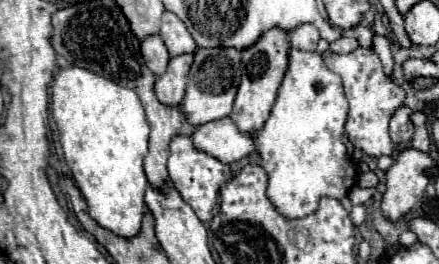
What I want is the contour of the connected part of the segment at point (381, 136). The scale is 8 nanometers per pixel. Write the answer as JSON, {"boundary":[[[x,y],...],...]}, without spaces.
{"boundary":[[[358,47],[346,55],[326,51],[322,57],[326,67],[338,73],[344,81],[346,99],[350,103],[350,113],[346,121],[346,137],[350,139],[350,143],[370,157],[392,155],[394,145],[388,137],[388,121],[396,113],[396,109],[404,105],[406,91],[384,73],[376,51],[370,47]]]}

